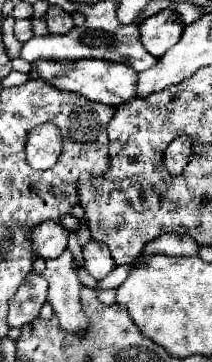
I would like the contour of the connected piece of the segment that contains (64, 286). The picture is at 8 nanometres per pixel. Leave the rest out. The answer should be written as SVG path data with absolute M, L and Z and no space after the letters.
M65 249L59 257L47 259L43 277L49 281L47 301L51 303L61 327L69 333L85 331L87 319L79 303L79 291L83 285L77 279L77 267L71 251Z

